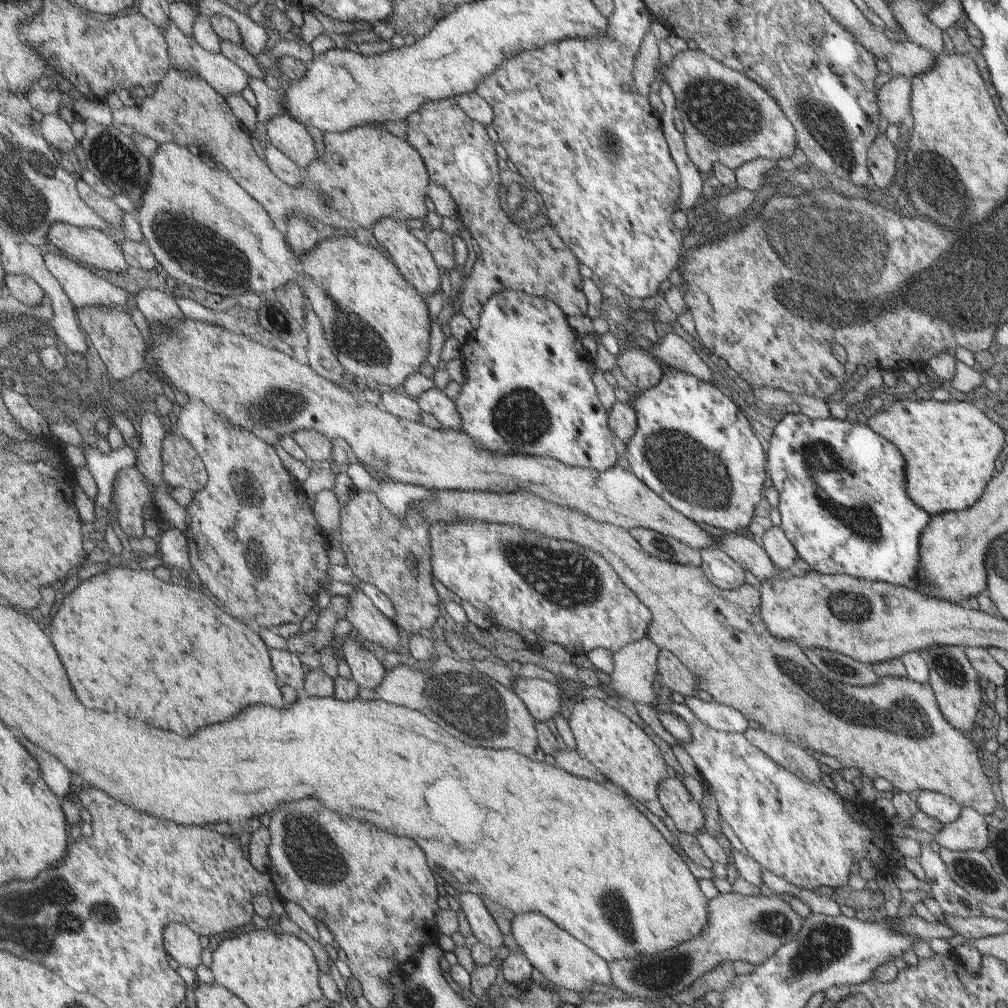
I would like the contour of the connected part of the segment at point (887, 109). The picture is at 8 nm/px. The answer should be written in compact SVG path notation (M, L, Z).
M901 76L881 86L877 90L877 104L880 108L880 116L888 123L903 122L903 116L909 112L909 79Z

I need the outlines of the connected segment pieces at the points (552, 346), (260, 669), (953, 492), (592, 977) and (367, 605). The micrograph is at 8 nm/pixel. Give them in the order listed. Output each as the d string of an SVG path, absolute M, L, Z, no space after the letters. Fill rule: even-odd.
M511 290L501 291L493 295L489 294L488 300L484 304L480 318L478 319L478 327L471 331L471 339L461 346L461 353L463 355L462 366L464 367L465 378L461 384L461 391L454 401L455 408L462 422L460 430L465 431L465 434L471 437L475 444L490 451L520 455L539 455L540 457L555 459L569 467L593 469L599 472L611 469L613 464L615 464L617 454L615 454L615 448L613 448L613 438L611 438L611 432L609 432L610 428L607 428L608 422L605 422L605 410L599 404L595 386L591 382L591 374L589 374L589 368L593 368L591 366L591 358L583 350L581 343L579 342L579 338L575 336L575 332L569 328L569 324L565 322L563 311L553 301Z
M110 567L107 572L83 582L69 598L65 605L60 605L54 617L47 625L51 642L63 662L63 668L67 672L67 678L71 682L71 688L75 692L79 692L79 698L85 700L85 704L89 704L91 708L113 708L117 712L123 712L123 714L131 714L131 718L135 716L145 716L153 726L159 726L159 728L165 728L165 730L173 730L173 732L181 732L181 734L195 734L199 728L207 726L207 716L209 716L209 724L219 724L219 722L225 722L233 716L237 716L243 708L251 706L251 704L271 704L271 706L277 706L277 708L283 708L283 694L281 694L281 688L278 680L277 673L275 672L273 664L271 664L270 648L265 646L263 638L253 632L249 626L241 624L239 620L235 620L231 614L223 612L209 596L205 596L203 592L195 592L191 588L183 588L183 586L177 586L177 584L169 584L169 582L163 582L159 580L153 572L137 572L128 567ZM57 618L63 618L65 620L65 632L59 628L59 620Z
M894 401L887 410L873 412L864 424L877 435L885 437L904 457L905 494L929 516L963 511L977 503L993 476L993 462L1003 446L1003 430L968 402Z
M520 912L518 915L513 915L510 922L510 936L513 936L533 970L537 969L549 983L564 990L568 995L593 989L596 984L603 984L607 989L611 988L612 978L608 964L592 949L581 944L581 941L553 924L548 917L541 916L539 912L529 912L529 914Z
M355 589L348 597L349 612L347 619L359 638L381 644L388 650L395 650L399 645L395 624L374 607L369 597Z

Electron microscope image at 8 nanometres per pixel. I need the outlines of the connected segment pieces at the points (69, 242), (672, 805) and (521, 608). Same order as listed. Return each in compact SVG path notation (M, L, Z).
M61 221L48 233L48 240L75 262L86 267L124 274L131 267L125 262L124 249L101 229L78 227Z
M669 777L659 784L659 801L678 831L695 835L703 831L703 815L684 784Z
M457 519L450 523L437 521L431 524L428 528L428 537L430 540L430 565L432 568L432 576L437 578L437 582L441 582L447 590L459 596L460 600L469 602L473 608L479 612L483 612L483 616L491 622L492 625L503 625L509 630L513 630L517 635L521 636L527 646L537 648L541 646L541 642L553 642L567 648L568 651L587 653L593 648L606 648L609 652L617 652L624 648L629 643L636 643L645 638L647 624L651 620L651 612L649 608L636 596L620 579L614 568L599 554L591 549L583 548L569 541L550 539L548 536L543 536L539 533L522 529L517 525L508 525L505 523L488 523L475 519Z

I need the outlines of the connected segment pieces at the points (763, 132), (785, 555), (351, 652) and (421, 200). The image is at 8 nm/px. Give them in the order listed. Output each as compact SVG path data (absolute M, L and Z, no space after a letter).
M699 48L678 53L669 68L664 69L658 63L655 67L655 70L657 69L660 70L659 80L666 81L674 94L675 109L683 123L684 147L699 172L709 172L710 166L715 162L734 171L743 163L756 158L776 161L779 158L792 158L793 149L797 146L790 122L774 98L744 74L705 55Z
M771 527L766 530L762 536L762 544L764 551L768 553L769 560L772 561L776 571L780 575L787 574L787 568L793 564L796 552L791 543L785 538L780 527Z
M345 637L343 640L343 654L348 663L351 678L358 688L375 688L384 675L381 661L352 637Z
M172 66L164 82L157 86L152 96L143 99L142 104L113 109L113 122L117 126L129 126L133 133L152 138L159 146L163 143L177 143L184 147L193 144L197 148L204 146L205 158L212 164L220 163L223 168L227 168L227 172L236 177L236 180L264 205L275 224L284 230L288 228L288 217L294 215L310 222L331 225L331 228L344 232L349 228L369 229L381 219L389 218L401 222L411 218L423 218L427 214L427 172L423 168L423 158L408 141L403 142L400 138L388 134L384 128L380 130L380 125L364 124L341 133L324 133L322 162L318 161L314 168L305 174L301 186L291 188L271 170L265 158L257 156L251 142L252 133L240 125L225 97L197 74L181 73Z

